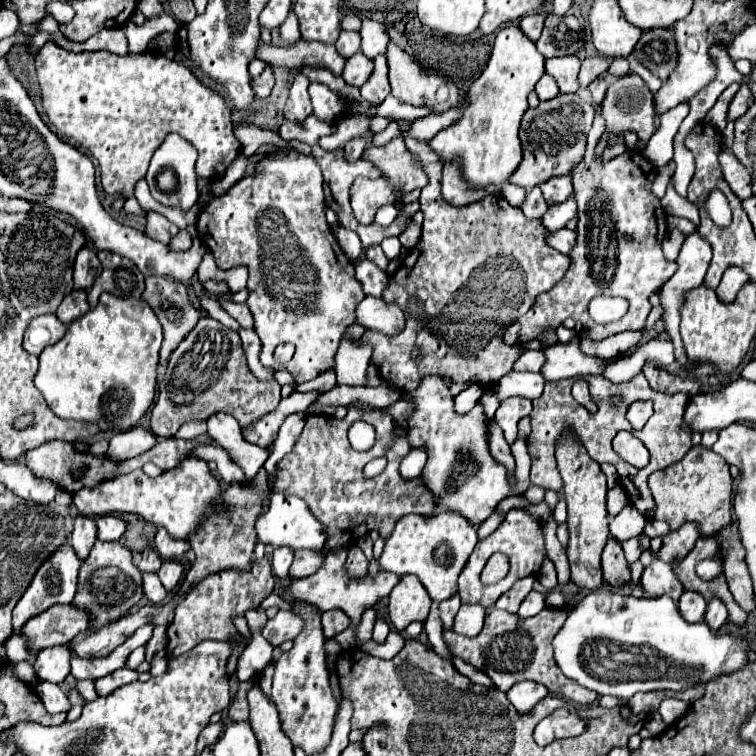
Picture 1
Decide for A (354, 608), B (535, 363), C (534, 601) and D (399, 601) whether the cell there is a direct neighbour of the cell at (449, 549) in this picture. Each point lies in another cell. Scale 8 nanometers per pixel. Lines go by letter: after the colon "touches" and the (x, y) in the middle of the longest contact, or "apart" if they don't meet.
A: touches (390, 572)
B: apart
C: apart
D: touches (420, 582)

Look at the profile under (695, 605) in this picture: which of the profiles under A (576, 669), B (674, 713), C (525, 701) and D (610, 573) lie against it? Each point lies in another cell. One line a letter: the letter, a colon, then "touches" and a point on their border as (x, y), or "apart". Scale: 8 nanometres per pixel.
A: touches (685, 618)
B: apart
C: apart
D: apart

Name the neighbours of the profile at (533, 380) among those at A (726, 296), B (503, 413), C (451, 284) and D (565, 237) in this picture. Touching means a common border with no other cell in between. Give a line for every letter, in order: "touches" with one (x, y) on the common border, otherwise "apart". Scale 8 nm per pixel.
A: apart
B: touches (518, 396)
C: touches (501, 377)
D: apart

